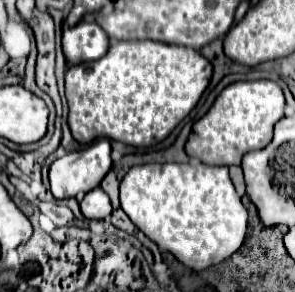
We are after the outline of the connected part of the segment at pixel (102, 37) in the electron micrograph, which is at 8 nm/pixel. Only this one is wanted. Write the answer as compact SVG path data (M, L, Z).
M79 21L75 27L63 29L61 47L67 63L79 65L101 59L109 49L109 37L95 21Z

